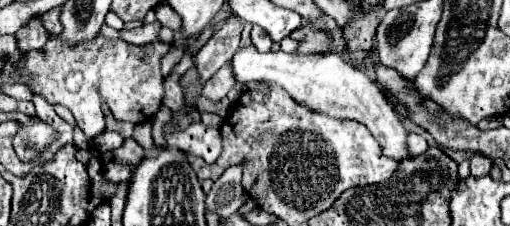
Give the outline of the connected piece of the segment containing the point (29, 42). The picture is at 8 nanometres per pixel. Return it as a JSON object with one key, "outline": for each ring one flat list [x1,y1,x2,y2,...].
{"outline":[[30,21,30,25,26,25,26,29,20,29,16,33,16,43,18,43,18,51,20,53,30,53,30,51,44,51,48,41,48,33,42,27,42,21]]}

